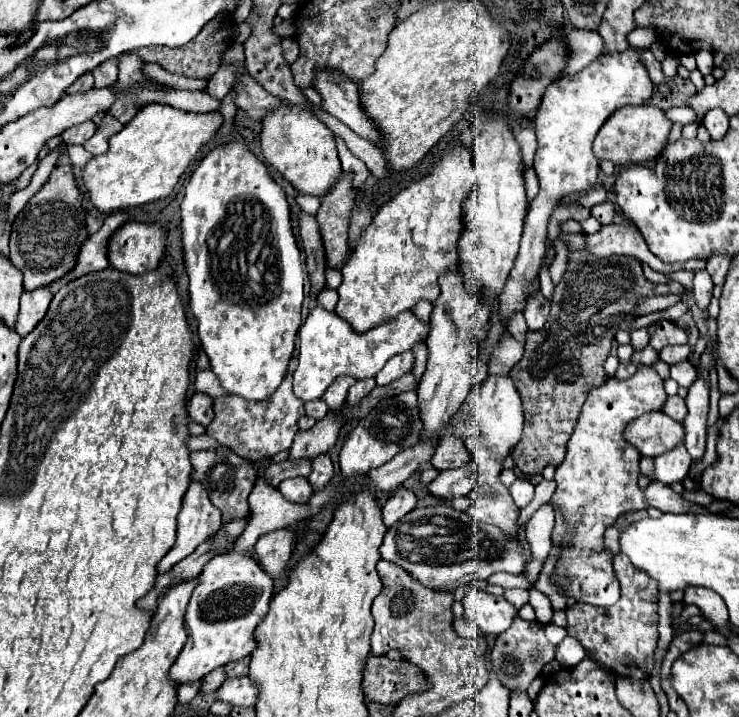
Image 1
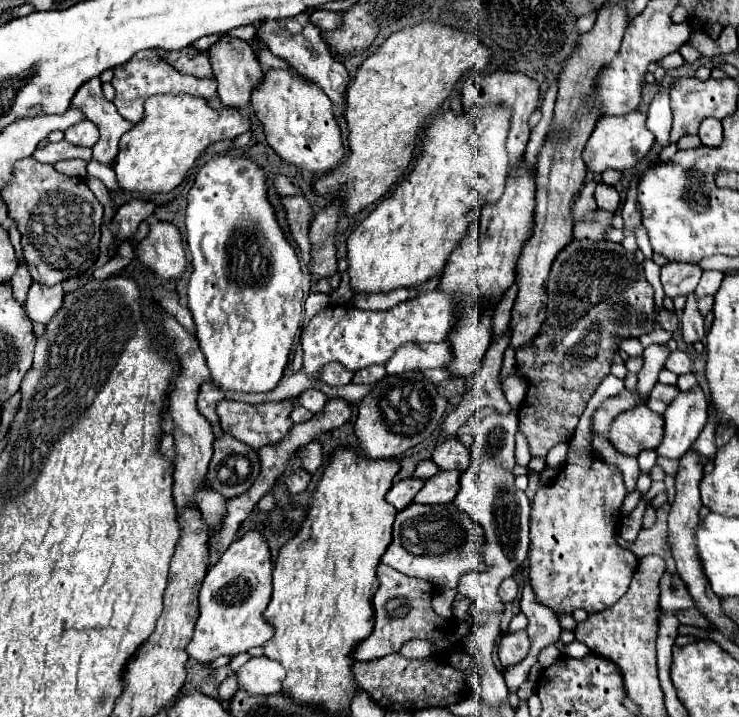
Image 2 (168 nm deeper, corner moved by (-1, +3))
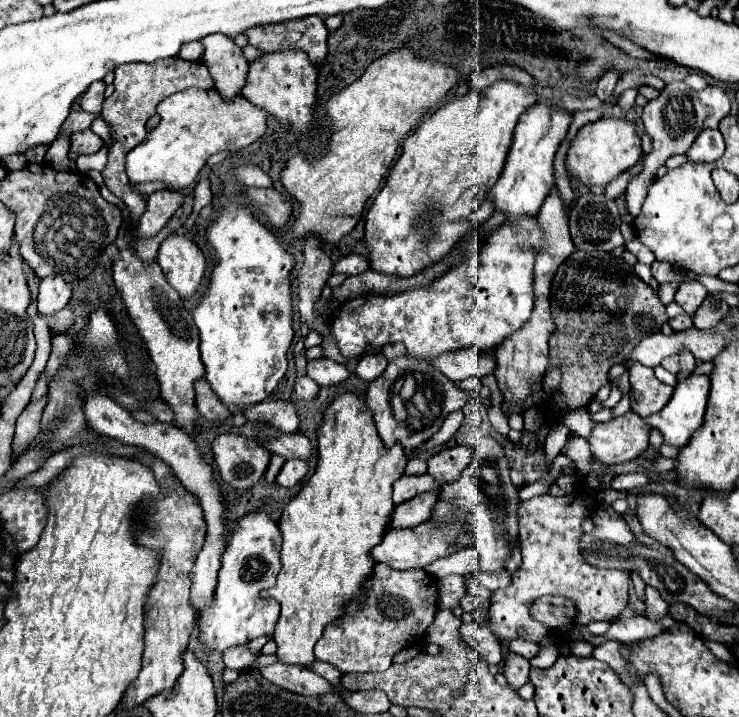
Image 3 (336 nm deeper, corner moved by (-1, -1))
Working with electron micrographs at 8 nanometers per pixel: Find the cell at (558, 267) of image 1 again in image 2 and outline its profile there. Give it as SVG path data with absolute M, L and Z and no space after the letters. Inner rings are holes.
M597 208L593 214L575 222L573 238L575 240L605 240L605 232L613 228L613 212L603 212Z

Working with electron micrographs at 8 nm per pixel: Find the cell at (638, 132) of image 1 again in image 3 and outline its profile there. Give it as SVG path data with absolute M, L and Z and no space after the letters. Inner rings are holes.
M601 118L597 122L585 124L577 136L573 138L565 166L575 172L575 178L585 186L605 186L621 172L635 166L645 156L641 148L641 136L637 134L637 126L629 120L619 118Z

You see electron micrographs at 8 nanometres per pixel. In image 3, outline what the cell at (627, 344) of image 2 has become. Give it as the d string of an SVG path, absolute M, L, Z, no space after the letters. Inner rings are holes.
M639 362L631 364L631 410L641 418L657 414L671 398L673 388L659 382L653 374L653 368L647 368Z

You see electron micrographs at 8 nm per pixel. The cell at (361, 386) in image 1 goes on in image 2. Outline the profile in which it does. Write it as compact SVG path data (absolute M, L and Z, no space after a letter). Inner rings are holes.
M375 364L371 368L361 368L355 372L353 376L353 384L375 384L385 376L385 366L383 364Z

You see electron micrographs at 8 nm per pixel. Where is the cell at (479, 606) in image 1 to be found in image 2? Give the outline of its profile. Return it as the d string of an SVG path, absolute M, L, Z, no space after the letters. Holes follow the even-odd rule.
M491 414L481 418L479 426L473 430L473 438L475 438L475 446L471 448L471 466L461 474L459 478L459 492L453 500L453 504L463 510L465 514L469 514L481 528L483 532L483 544L481 544L481 554L483 554L483 562L487 564L487 568L483 572L479 570L471 570L467 574L461 576L459 584L457 584L457 592L471 598L471 602L479 608L481 616L487 618L501 618L505 604L499 600L497 596L497 588L499 584L507 578L513 576L513 572L523 564L523 560L527 558L529 552L529 510L531 510L531 502L525 496L523 490L515 488L515 476L513 476L513 466L515 466L515 430L517 430L517 416L511 414Z

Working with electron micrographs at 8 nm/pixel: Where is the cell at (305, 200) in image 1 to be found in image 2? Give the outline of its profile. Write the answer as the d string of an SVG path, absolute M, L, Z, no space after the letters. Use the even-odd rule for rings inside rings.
M275 176L273 178L273 186L281 196L293 196L293 194L301 194L299 188L295 188L285 176Z

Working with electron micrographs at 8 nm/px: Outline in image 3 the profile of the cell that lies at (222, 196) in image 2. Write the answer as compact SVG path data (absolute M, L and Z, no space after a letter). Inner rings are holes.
M223 196L221 208L217 210L213 220L205 228L205 238L207 238L207 244L215 250L213 270L211 270L211 278L209 278L207 290L205 290L205 294L201 296L201 300L197 302L197 306L193 310L193 320L195 320L195 326L199 328L199 334L201 334L201 350L199 352L201 352L201 360L205 364L205 370L207 370L205 378L211 384L213 392L225 404L259 404L267 396L271 396L271 392L277 388L277 382L287 372L287 350L289 350L289 346L293 342L293 286L291 286L291 270L295 268L295 260L293 260L293 256L289 256L283 250L283 246L275 240L275 236L249 212L249 208L243 206L237 200L237 196Z

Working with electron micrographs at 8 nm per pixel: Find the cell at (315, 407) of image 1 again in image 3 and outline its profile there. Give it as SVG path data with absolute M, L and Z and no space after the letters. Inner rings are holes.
M303 376L303 378L299 378L297 382L295 382L295 398L297 400L305 400L305 402L309 402L309 400L313 400L315 396L317 396L317 392L319 392L319 386L309 378L309 376Z

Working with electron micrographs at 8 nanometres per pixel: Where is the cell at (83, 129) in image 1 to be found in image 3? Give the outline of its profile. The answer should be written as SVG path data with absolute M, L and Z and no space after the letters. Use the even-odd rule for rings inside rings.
M83 130L71 136L71 150L75 154L93 154L103 146L103 140L91 130Z

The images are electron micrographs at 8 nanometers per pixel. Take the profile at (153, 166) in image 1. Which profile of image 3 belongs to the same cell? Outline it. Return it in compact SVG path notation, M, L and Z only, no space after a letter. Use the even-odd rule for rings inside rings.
M191 88L191 90L185 90L185 92L173 94L157 106L157 114L161 116L159 126L153 128L147 134L147 138L127 154L125 168L127 168L127 176L129 176L131 184L163 182L171 190L181 190L181 188L187 188L189 184L193 184L199 170L203 168L203 164L207 162L209 156L213 156L221 150L241 150L249 144L257 142L265 134L265 118L267 118L267 114L263 114L261 108L253 106L243 96L239 96L239 100L225 102L215 88L213 90Z

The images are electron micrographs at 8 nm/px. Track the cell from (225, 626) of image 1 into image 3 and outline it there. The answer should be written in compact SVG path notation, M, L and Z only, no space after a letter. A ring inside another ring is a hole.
M253 512L241 518L225 548L217 588L209 606L199 612L199 640L209 650L225 652L231 646L241 646L259 636L273 636L279 620L279 604L261 598L261 592L275 584L279 574L281 532L265 512Z

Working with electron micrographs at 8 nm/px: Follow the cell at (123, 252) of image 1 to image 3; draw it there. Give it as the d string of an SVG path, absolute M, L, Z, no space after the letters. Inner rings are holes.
M171 234L159 246L157 264L161 266L167 282L179 292L181 298L187 300L201 284L205 256L191 238Z

